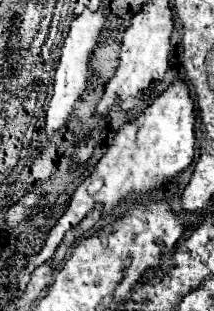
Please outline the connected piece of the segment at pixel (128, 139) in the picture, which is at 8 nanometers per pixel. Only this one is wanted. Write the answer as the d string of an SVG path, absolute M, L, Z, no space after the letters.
M174 81L172 85L168 85L136 119L132 119L130 123L124 123L114 133L112 145L108 147L104 157L98 161L94 171L76 187L66 213L50 231L42 251L38 255L32 255L26 269L20 271L18 295L24 293L24 287L30 281L30 273L54 255L64 233L76 227L86 217L86 213L92 211L94 203L102 203L104 211L112 213L112 209L118 207L120 199L124 199L128 193L146 193L162 185L160 181L170 181L182 169L186 169L194 159L194 141L196 141L194 125L196 125L194 101L184 81Z

